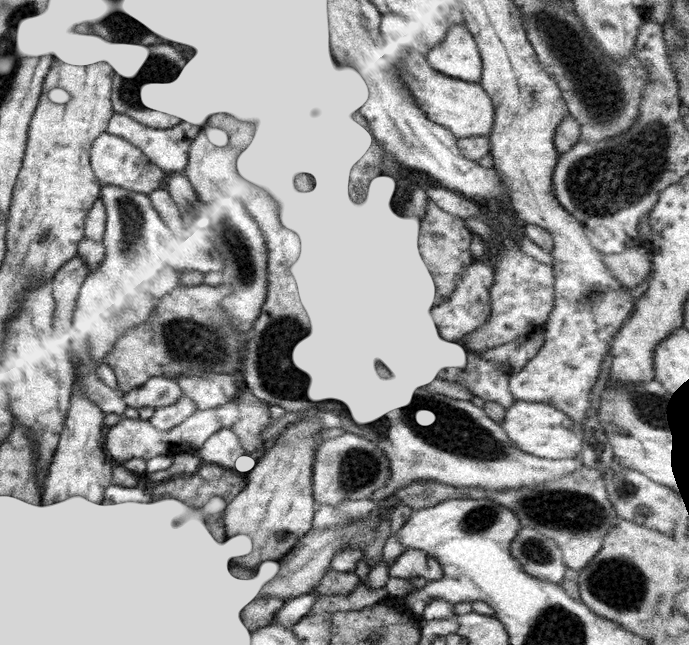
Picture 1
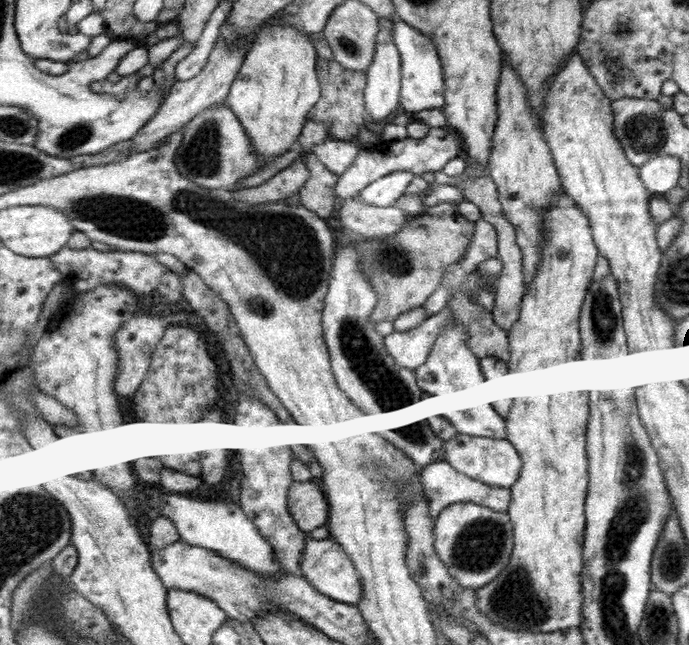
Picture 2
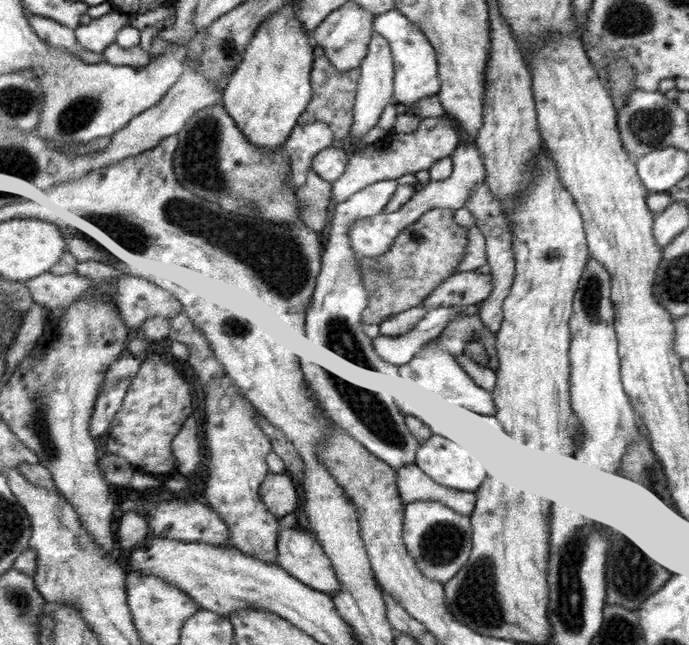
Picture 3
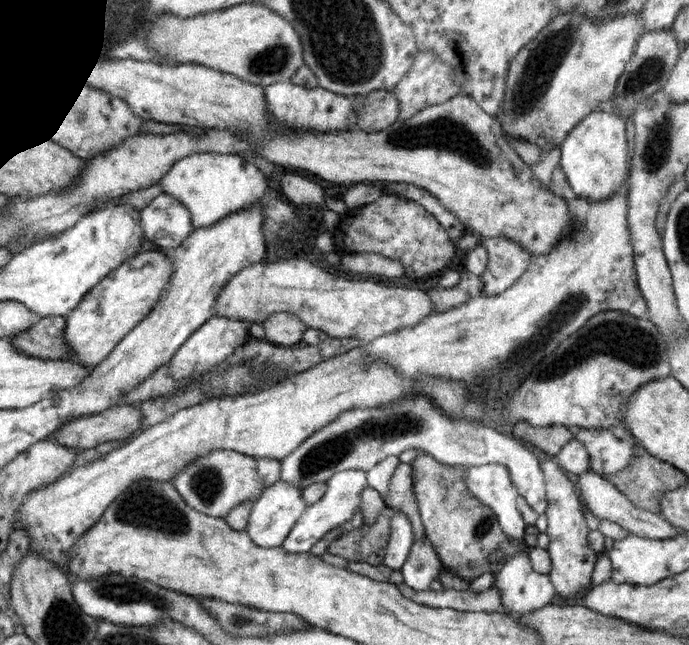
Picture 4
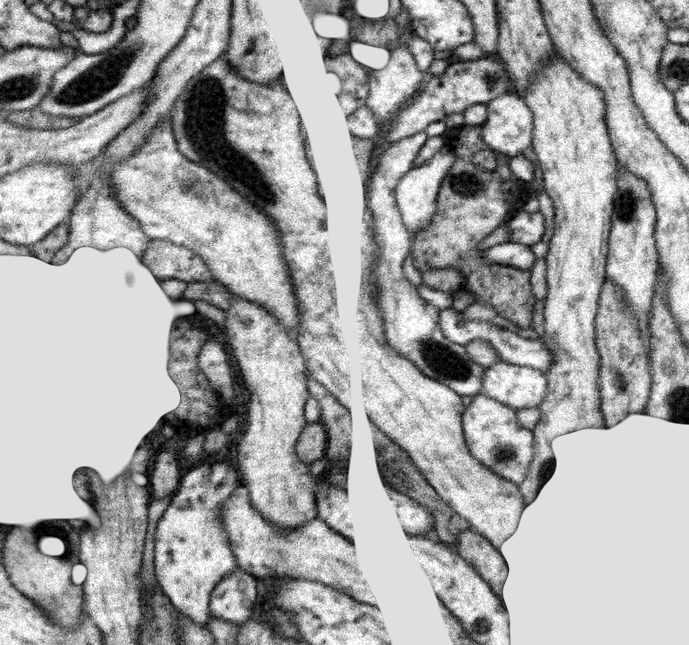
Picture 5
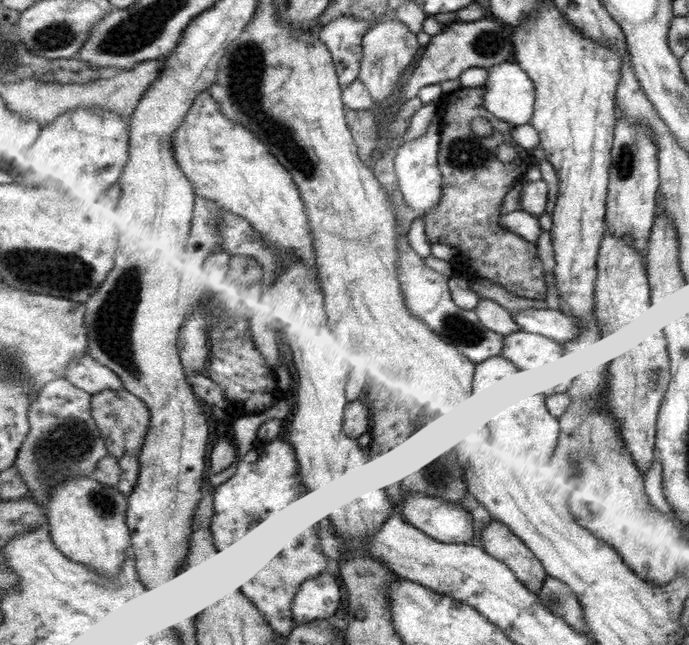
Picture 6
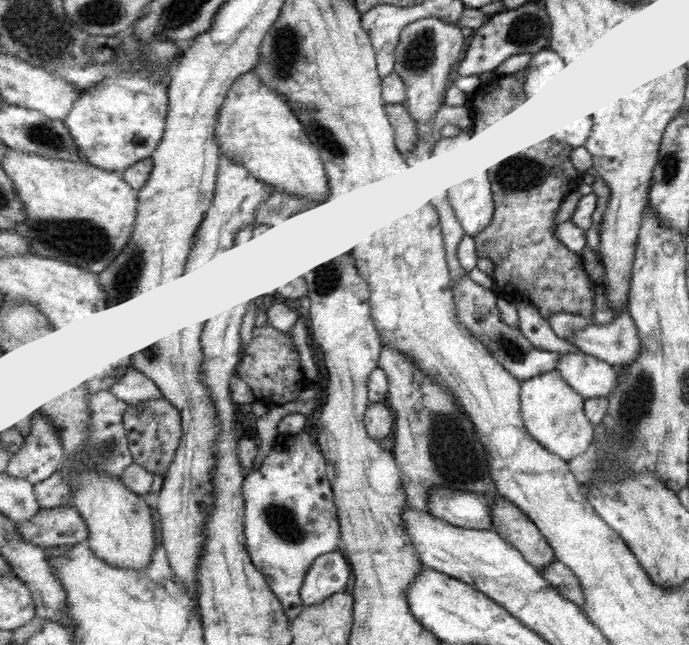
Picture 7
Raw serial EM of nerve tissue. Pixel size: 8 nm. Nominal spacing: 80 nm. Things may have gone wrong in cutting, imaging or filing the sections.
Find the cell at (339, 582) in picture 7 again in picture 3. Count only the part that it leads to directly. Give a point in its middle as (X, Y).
(208, 637)

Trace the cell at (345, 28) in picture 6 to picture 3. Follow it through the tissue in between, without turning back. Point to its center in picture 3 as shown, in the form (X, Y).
(309, 139)

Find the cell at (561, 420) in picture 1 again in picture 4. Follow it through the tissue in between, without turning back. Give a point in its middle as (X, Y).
(593, 158)

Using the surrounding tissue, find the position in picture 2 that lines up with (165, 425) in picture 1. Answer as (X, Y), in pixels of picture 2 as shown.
(397, 170)

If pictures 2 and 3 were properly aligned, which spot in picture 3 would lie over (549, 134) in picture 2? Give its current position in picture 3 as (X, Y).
(544, 128)

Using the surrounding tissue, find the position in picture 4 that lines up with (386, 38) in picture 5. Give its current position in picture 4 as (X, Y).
(642, 503)

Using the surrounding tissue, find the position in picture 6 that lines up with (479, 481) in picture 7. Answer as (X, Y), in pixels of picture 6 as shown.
(465, 496)

